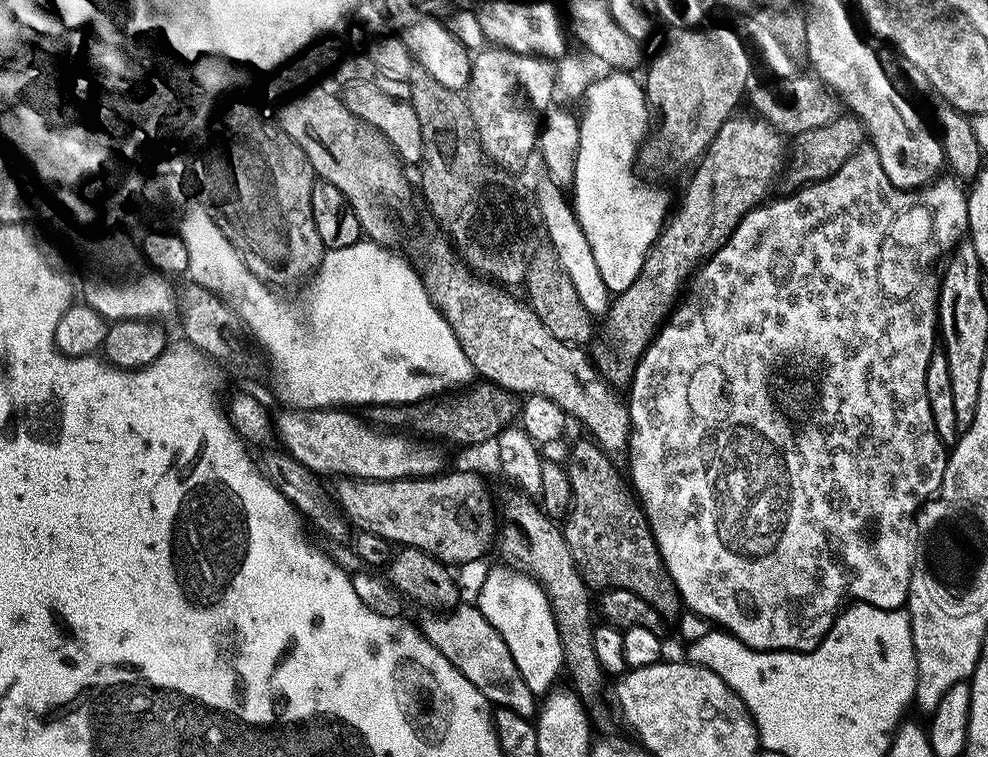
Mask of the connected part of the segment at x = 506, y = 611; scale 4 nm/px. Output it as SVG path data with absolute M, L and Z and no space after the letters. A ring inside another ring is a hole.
M512 568L494 569L480 588L478 607L489 620L490 626L509 646L526 685L537 698L543 698L557 687L556 679L565 675L564 647L552 613L552 603L548 601L548 593L539 580L527 571L519 571L515 572Z

